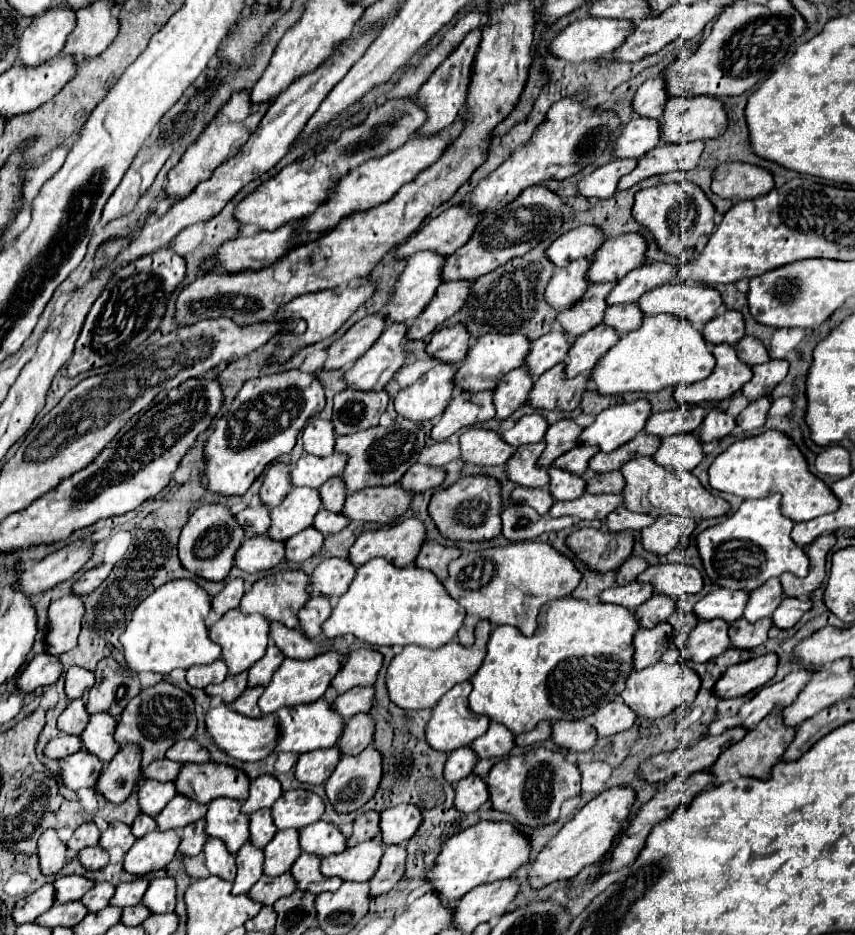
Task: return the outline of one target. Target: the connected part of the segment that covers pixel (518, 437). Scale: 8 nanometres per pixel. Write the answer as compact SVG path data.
M526 415L522 417L512 429L500 433L500 437L512 445L512 447L520 447L520 445L528 445L528 443L538 443L544 439L544 433L548 429L548 423L544 417L540 415Z

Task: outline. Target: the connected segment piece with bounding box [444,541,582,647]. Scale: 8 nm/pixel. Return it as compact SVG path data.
M540 541L510 543L506 547L460 555L448 565L448 579L444 583L448 595L466 609L466 621L456 635L458 643L470 647L474 643L474 627L482 619L488 619L492 625L512 625L518 627L522 635L532 635L540 607L552 599L570 595L580 583L580 577L572 559Z

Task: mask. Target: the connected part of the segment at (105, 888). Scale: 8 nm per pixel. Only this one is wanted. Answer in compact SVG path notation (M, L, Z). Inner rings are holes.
M96 883L88 893L82 895L80 903L84 903L88 913L96 913L96 911L100 911L108 905L112 895L114 895L114 885L112 883Z

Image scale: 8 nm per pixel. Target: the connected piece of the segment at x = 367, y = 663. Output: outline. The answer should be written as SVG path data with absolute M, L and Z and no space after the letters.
M374 649L352 651L342 669L332 679L336 693L346 693L352 687L370 687L382 667L382 655Z

